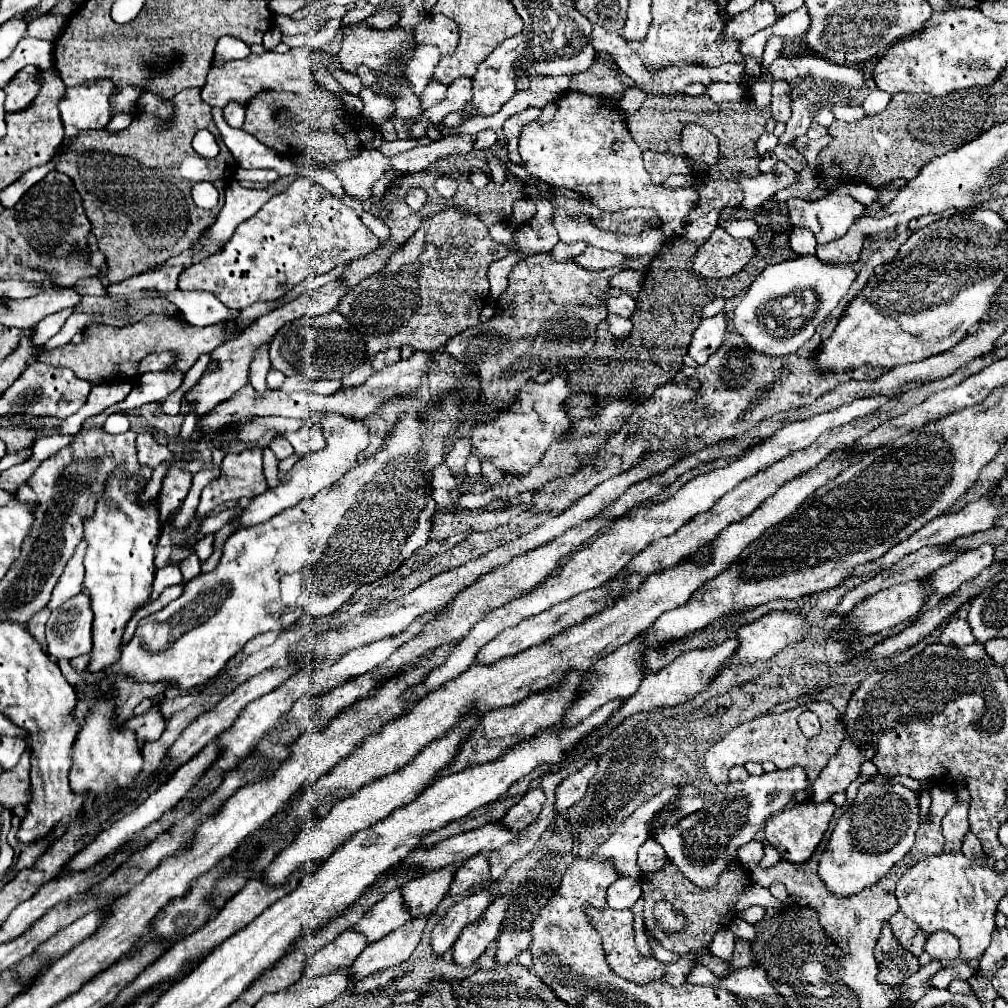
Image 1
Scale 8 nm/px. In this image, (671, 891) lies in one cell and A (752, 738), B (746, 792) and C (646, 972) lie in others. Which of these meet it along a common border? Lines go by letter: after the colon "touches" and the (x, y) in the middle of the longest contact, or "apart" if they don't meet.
A: apart
B: touches (695, 883)
C: touches (688, 953)

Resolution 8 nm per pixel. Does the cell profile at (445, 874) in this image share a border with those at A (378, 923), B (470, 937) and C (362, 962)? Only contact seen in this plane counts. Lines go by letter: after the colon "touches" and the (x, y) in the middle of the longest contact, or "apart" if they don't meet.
A: touches (404, 904)
B: apart
C: touches (419, 917)

